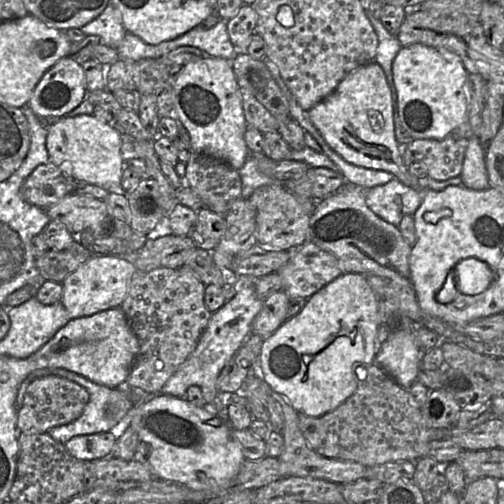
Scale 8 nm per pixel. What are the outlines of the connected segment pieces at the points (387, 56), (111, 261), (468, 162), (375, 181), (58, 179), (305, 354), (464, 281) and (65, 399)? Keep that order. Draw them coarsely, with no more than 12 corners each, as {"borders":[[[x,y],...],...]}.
{"borders":[[[368,8],[363,10],[378,38],[374,61],[389,88],[395,87],[392,63],[402,46]],[[94,255],[62,282],[70,319],[121,307],[132,258]],[[478,136],[468,139],[461,185],[489,188],[484,152]],[[326,141],[322,152],[339,167],[345,184],[370,189],[394,179],[387,171],[347,162]],[[49,162],[24,181],[20,195],[48,209],[75,190]],[[343,273],[264,338],[263,380],[332,412],[375,363],[379,298]],[[469,257],[453,269],[455,290],[474,296],[493,281],[483,261]],[[35,378],[17,411],[18,430],[44,433],[80,417],[85,388]]]}

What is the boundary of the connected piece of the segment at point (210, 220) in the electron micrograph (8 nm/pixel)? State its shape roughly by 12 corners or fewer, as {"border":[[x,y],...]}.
{"border":[[209,209],[197,211],[192,238],[197,248],[213,251],[226,221]]}

